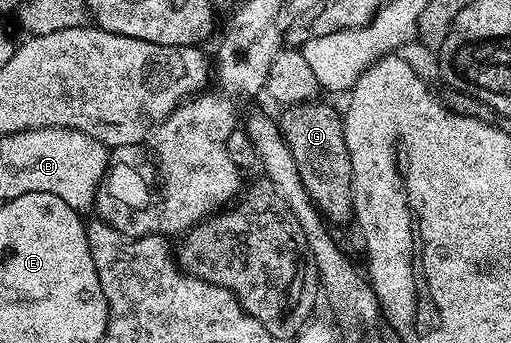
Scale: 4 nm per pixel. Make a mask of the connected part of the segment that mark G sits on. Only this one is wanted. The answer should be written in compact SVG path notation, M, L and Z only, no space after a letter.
M313 100L287 105L281 112L282 118L277 124L282 129L284 140L288 144L288 152L292 152L292 160L296 160L296 172L300 172L300 180L308 192L310 201L318 207L318 213L327 223L346 222L355 217L354 212L354 177L352 176L352 160L348 152L348 144L344 140L343 115L338 114L326 102Z

